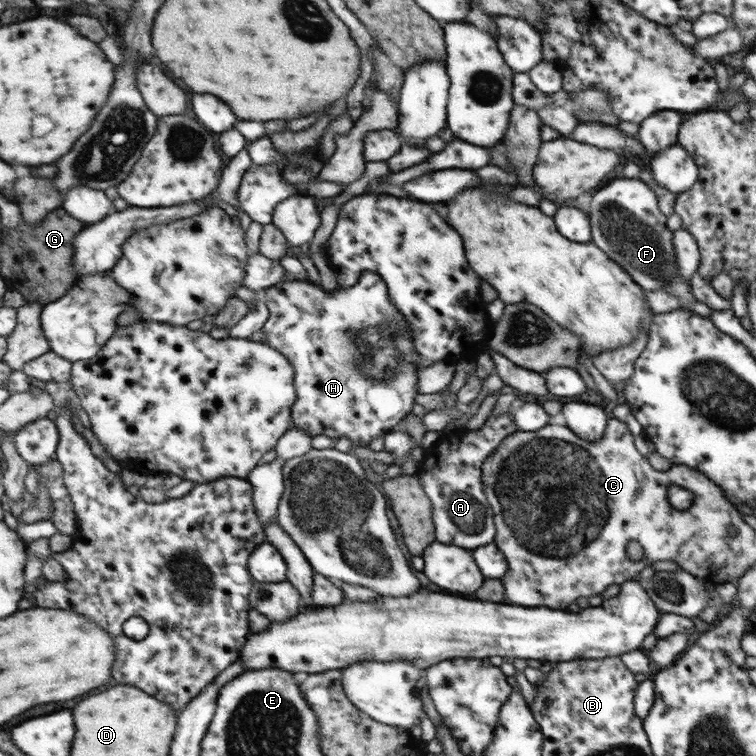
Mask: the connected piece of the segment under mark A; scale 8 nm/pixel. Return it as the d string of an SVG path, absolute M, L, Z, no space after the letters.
M509 412L489 416L478 430L465 431L461 436L445 433L431 446L420 452L419 468L415 473L420 487L432 503L432 522L437 542L445 542L469 550L495 541L495 515L486 501L481 486L481 463L505 438L517 432Z

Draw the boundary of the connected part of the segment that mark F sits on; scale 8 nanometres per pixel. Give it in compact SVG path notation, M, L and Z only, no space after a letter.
M616 178L597 190L590 204L590 242L600 247L613 262L628 272L633 282L642 290L665 290L675 296L680 304L691 304L695 297L687 282L676 267L676 250L673 248L672 232L665 226L665 216L657 210L657 198L639 178Z

